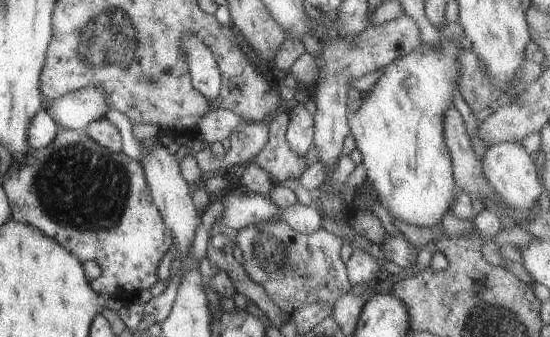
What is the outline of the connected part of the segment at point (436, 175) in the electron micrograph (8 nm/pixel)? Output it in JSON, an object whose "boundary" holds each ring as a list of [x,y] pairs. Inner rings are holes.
{"boundary":[[[444,34],[438,51],[421,43],[409,55],[385,67],[384,75],[368,91],[369,97],[366,93],[362,94],[363,103],[356,106],[349,116],[350,132],[357,143],[357,150],[363,156],[366,178],[372,183],[378,203],[389,212],[393,222],[397,220],[417,227],[435,228],[441,225],[443,215],[450,210],[457,186],[444,141],[442,119],[446,108],[453,104],[453,88],[458,88],[460,66],[456,63],[456,53],[461,48],[449,42]]]}

